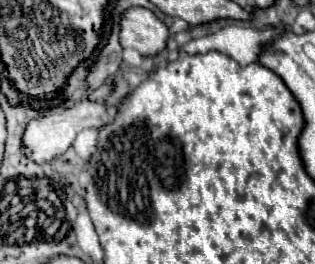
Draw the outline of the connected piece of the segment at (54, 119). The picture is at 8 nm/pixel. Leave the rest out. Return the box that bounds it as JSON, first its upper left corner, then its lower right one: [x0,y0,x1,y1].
[22,101,110,165]

